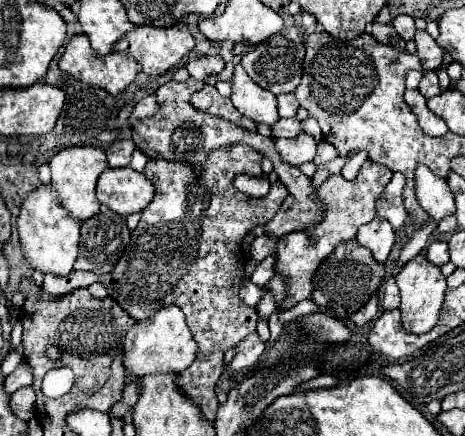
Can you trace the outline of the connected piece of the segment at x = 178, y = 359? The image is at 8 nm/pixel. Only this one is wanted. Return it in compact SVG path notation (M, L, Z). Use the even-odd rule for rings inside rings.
M168 306L156 312L156 316L144 322L136 322L126 332L122 354L124 354L124 368L136 378L154 374L154 372L178 372L180 374L194 362L196 342L192 340L192 334L186 328L186 320L180 308Z

